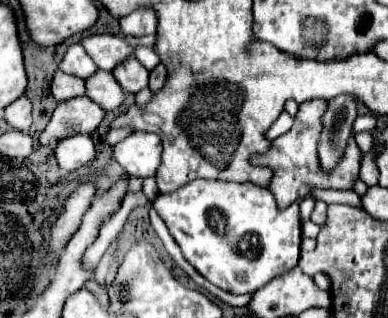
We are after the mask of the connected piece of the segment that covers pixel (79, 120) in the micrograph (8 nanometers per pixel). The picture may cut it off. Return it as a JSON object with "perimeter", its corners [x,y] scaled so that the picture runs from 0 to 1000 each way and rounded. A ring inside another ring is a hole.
{"perimeter":[[[206,299],[191,311],[170,311],[170,324],[149,324],[129,387],[108,412],[98,450],[103,459],[134,456],[155,431],[222,418],[232,425],[258,381],[268,374],[263,336],[253,336],[232,305]]]}

